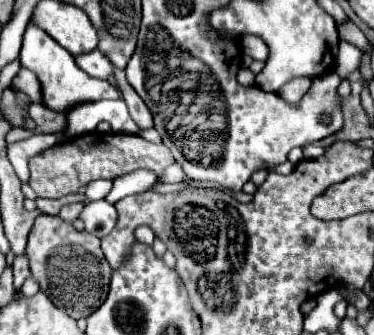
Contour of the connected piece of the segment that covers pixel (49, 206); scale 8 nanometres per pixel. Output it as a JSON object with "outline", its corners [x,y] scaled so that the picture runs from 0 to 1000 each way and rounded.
{"outline":[[[219,576],[179,582],[150,597],[99,591],[94,603],[102,624],[107,624],[115,636],[139,645],[152,645],[166,615],[176,609],[219,603],[230,612],[238,606],[230,585]]]}

